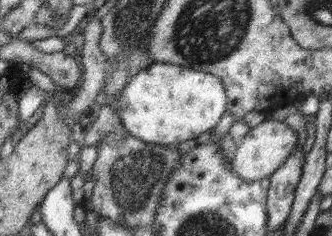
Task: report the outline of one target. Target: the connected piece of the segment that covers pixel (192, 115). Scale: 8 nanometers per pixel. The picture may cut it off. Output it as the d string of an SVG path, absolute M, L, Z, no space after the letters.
M156 63L148 65L137 72L125 84L124 90L115 96L119 104L119 117L126 131L134 138L148 144L178 145L191 138L196 139L200 134L212 130L227 111L227 94L223 82L218 76L209 72L184 68L176 64Z

